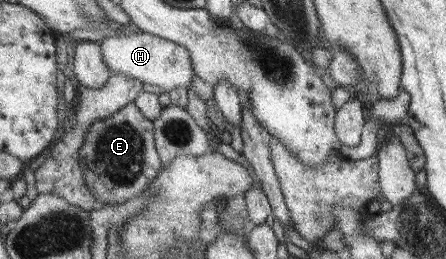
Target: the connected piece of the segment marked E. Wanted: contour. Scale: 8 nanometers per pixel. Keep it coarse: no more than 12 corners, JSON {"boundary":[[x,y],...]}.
{"boundary":[[134,103],[92,120],[78,156],[98,204],[144,194],[163,167]]}

